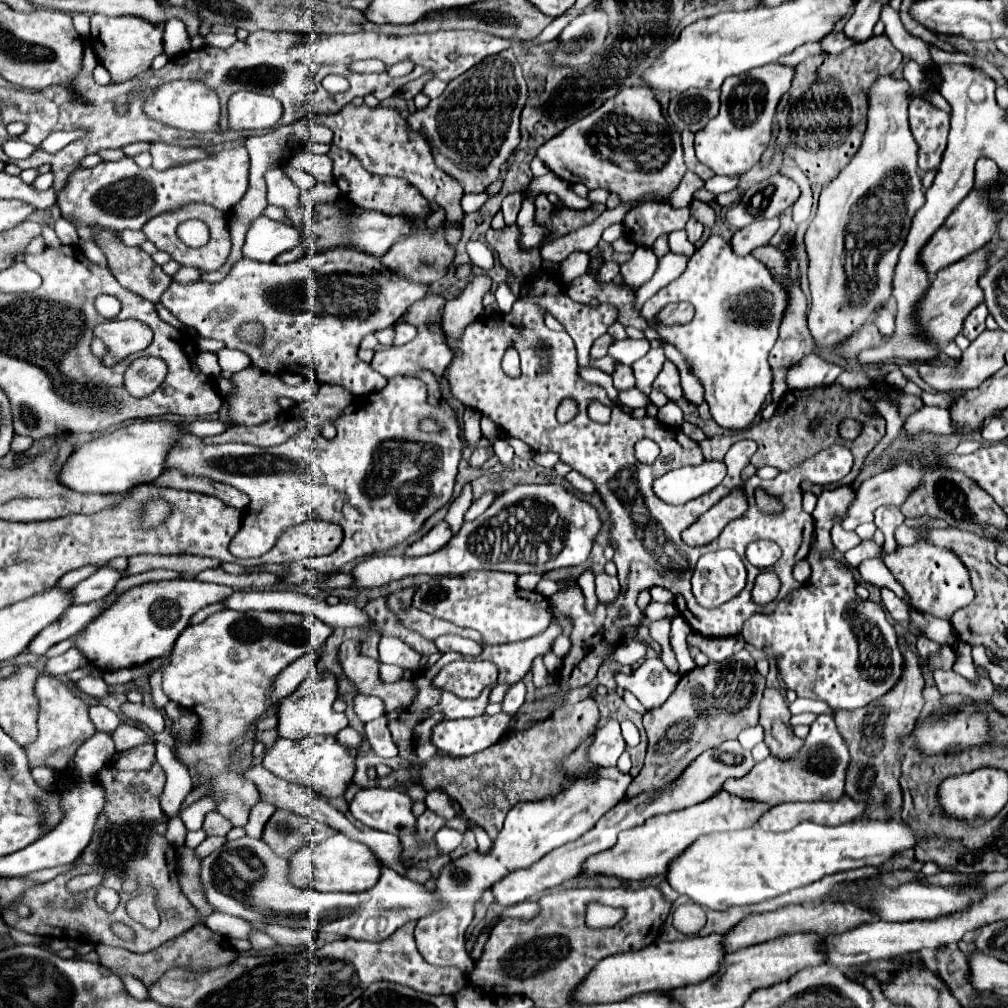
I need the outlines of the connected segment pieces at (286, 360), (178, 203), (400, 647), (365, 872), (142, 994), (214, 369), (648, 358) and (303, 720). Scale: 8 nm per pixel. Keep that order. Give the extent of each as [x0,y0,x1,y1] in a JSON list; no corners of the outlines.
[[161,246,429,396],[57,146,249,230],[379,638,421,670],[289,834,381,892],[121,976,147,1000],[197,352,221,378],[633,348,665,394],[277,670,347,740]]

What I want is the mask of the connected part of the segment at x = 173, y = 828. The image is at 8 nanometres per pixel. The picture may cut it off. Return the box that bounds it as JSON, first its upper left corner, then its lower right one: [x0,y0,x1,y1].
[167,818,187,846]

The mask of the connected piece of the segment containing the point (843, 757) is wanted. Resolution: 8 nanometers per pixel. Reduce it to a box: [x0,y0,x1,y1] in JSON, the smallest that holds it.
[723,714,849,804]

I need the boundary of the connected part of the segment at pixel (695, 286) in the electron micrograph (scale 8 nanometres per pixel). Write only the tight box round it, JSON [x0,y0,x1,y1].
[641,236,787,430]

